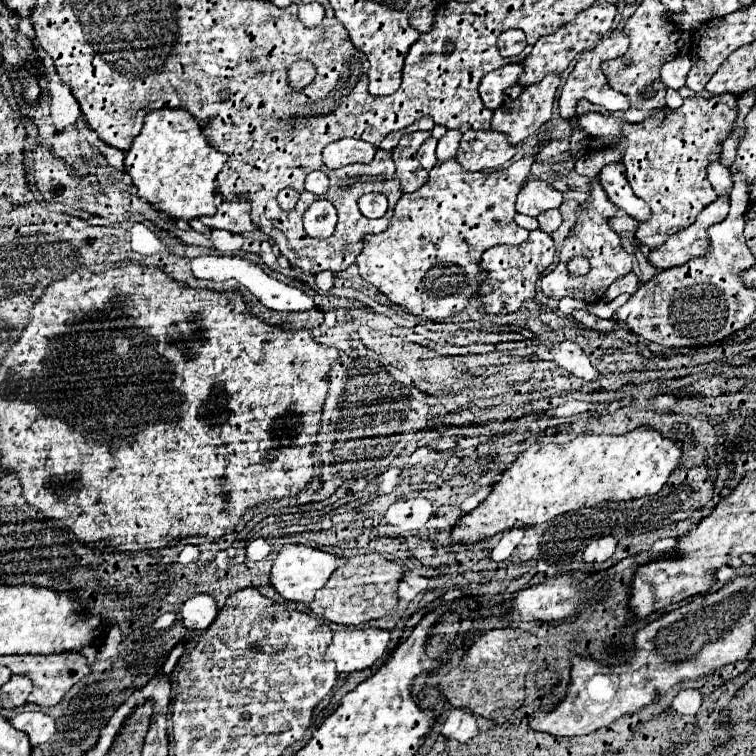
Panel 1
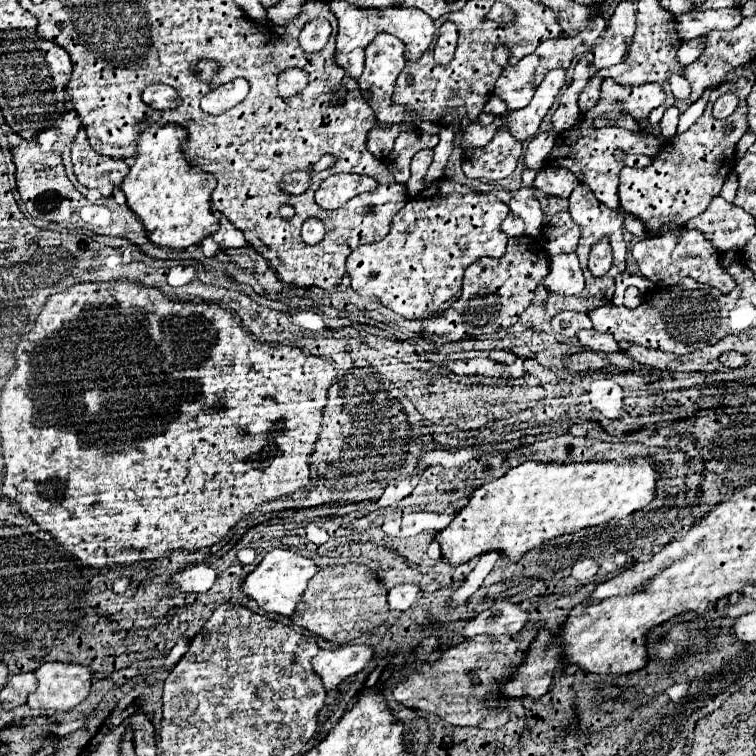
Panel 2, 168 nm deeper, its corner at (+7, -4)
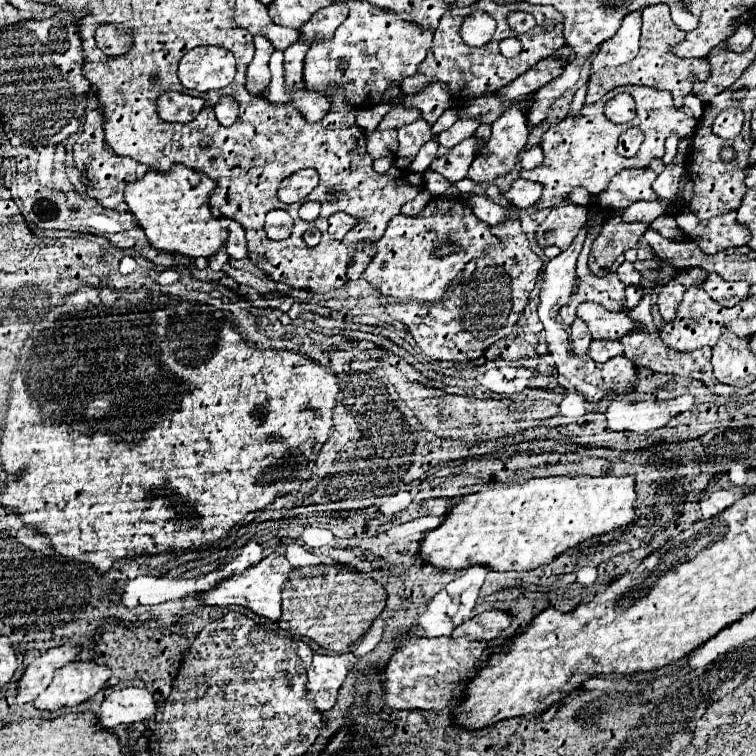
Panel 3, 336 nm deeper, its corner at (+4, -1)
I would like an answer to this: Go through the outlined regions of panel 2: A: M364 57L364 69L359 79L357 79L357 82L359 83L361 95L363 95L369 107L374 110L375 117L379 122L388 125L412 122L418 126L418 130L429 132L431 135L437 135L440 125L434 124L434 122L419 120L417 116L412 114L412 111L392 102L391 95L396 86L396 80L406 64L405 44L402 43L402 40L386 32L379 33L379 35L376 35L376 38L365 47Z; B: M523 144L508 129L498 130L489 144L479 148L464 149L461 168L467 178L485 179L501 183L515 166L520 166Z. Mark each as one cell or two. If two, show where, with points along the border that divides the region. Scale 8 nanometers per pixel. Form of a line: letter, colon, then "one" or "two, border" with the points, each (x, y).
A: one
B: one

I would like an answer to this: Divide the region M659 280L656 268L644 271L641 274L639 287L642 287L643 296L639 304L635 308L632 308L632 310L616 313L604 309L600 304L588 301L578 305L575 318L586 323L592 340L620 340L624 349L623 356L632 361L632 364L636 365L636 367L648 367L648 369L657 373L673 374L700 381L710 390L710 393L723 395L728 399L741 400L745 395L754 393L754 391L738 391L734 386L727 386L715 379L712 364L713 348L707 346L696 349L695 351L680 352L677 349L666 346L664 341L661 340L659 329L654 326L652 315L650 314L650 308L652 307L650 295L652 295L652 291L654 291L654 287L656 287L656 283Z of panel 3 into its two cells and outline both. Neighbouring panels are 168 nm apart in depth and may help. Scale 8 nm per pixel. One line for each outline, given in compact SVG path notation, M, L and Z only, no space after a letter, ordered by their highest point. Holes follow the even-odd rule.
M656 268L648 271L644 271L641 274L641 281L639 287L642 287L643 296L639 304L636 305L632 310L627 310L628 316L633 319L637 324L637 328L632 329L631 332L626 333L624 337L620 339L621 345L623 346L623 356L627 357L629 361L632 361L632 364L636 367L648 367L648 369L661 373L661 374L673 374L681 377L694 379L702 382L702 384L710 390L710 393L714 395L723 395L724 397L730 399L741 400L745 395L750 395L754 391L738 391L734 386L727 386L726 384L719 383L715 379L713 373L713 348L710 347L701 347L695 351L690 352L680 352L674 348L668 348L663 340L660 338L659 329L654 326L652 322L651 313L651 299L652 291L656 287L656 283L660 280L659 274L657 273Z
M592 301L580 303L575 318L586 323L592 340L620 340L638 327L627 312L608 311Z

